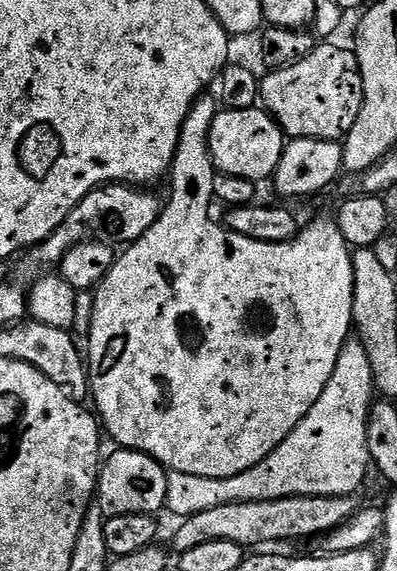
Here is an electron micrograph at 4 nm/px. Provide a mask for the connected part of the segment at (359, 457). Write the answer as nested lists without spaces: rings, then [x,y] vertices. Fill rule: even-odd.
[[[350,338],[341,349],[336,360],[336,368],[332,368],[332,376],[328,384],[324,384],[324,392],[320,392],[320,400],[312,404],[308,416],[296,424],[296,428],[282,441],[260,464],[248,468],[240,476],[227,478],[209,478],[208,476],[188,476],[175,470],[168,473],[168,496],[165,509],[171,510],[178,520],[196,516],[196,512],[208,512],[208,508],[216,508],[220,504],[233,502],[263,502],[277,498],[300,496],[336,496],[337,494],[354,494],[362,486],[366,473],[371,473],[370,449],[368,448],[368,420],[370,407],[375,401],[374,377],[366,350],[361,341]]]

